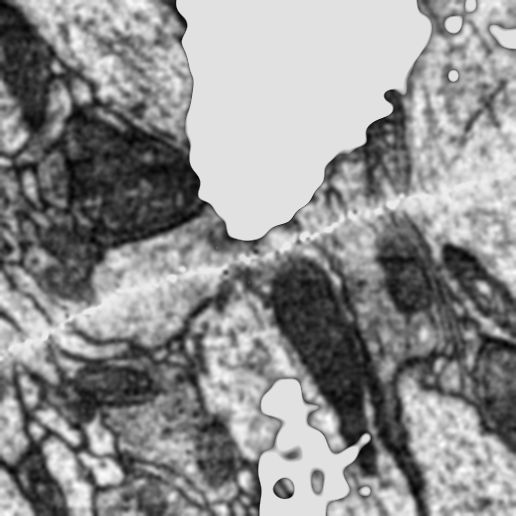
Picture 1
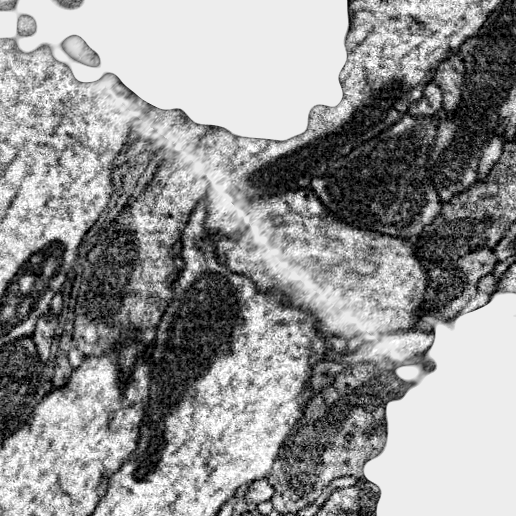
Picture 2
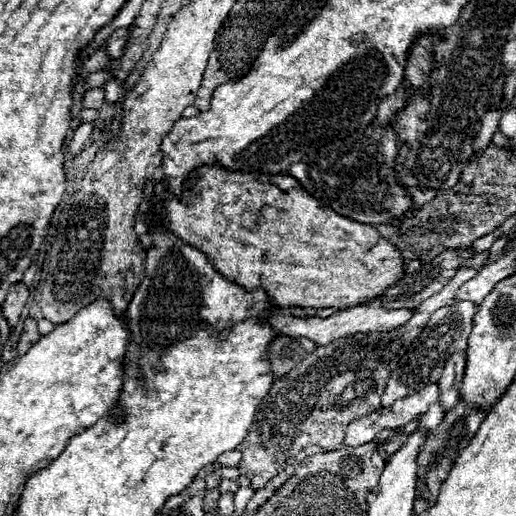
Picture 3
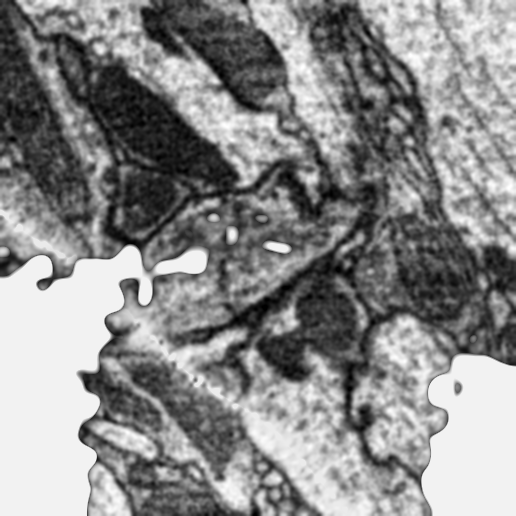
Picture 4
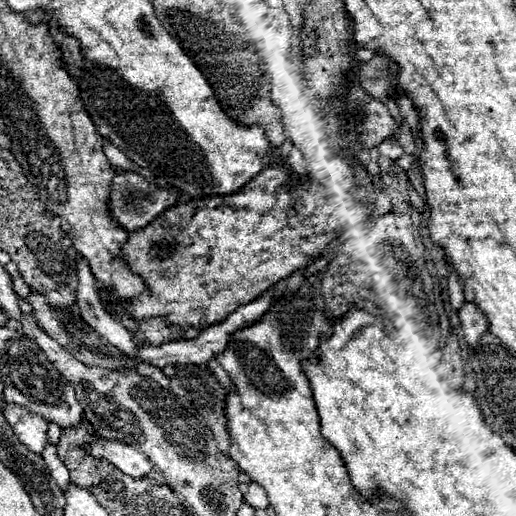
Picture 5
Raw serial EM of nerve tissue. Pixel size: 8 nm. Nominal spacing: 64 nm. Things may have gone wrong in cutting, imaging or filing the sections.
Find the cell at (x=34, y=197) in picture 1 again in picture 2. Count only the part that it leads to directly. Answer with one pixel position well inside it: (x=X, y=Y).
(x=494, y=149)

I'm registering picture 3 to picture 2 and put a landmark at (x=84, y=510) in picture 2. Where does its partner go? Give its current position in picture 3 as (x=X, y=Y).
(x=40, y=466)

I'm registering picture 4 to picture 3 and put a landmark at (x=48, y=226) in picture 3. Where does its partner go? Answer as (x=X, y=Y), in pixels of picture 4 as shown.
(x=460, y=245)

